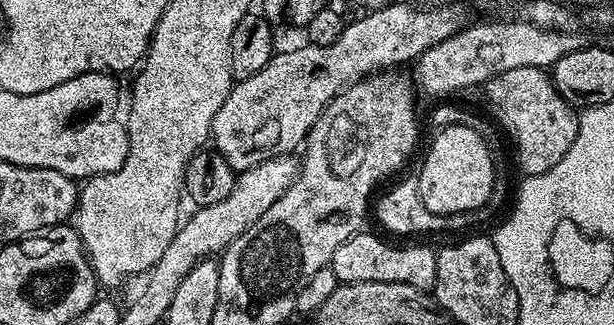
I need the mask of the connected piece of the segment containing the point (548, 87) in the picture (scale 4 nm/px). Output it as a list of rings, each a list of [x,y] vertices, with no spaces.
[[[513,68],[511,72],[502,72],[502,76],[494,76],[486,83],[487,90],[488,102],[496,113],[495,121],[516,145],[521,175],[546,172],[570,152],[570,144],[578,136],[580,119],[574,107],[558,92],[547,69]]]

